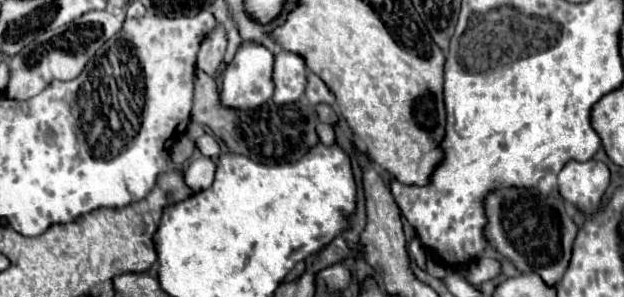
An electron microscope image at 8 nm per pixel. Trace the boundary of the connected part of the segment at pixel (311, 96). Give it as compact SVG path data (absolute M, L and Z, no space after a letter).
M308 72L308 74L306 74L306 80L308 80L308 84L306 84L306 92L304 92L304 96L308 98L308 102L310 102L312 106L316 106L316 104L320 104L320 102L334 104L334 96L332 96L332 92L326 88L326 84L324 84L316 74Z

